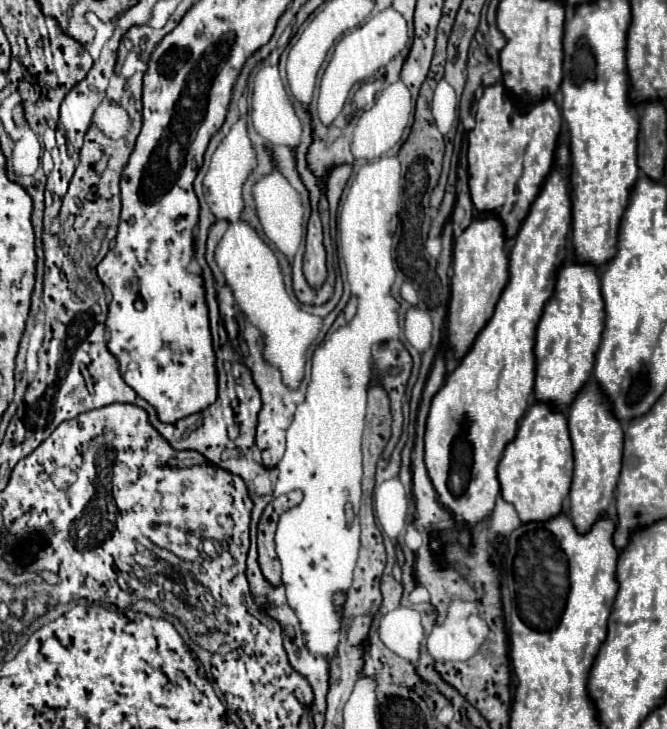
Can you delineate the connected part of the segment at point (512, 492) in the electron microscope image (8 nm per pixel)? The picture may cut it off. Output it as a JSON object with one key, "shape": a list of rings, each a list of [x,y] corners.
{"shape":[[[534,403],[520,421],[516,437],[504,449],[498,463],[498,481],[502,499],[516,507],[520,521],[544,521],[544,517],[560,513],[572,481],[572,443],[566,415],[556,413],[550,405]]]}

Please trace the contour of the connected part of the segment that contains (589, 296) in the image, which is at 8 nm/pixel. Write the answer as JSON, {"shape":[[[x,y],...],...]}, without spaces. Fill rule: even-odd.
{"shape":[[[582,263],[562,265],[552,297],[548,299],[536,331],[536,401],[556,401],[560,409],[572,405],[576,389],[592,377],[596,349],[600,347],[600,333],[604,331],[604,301],[600,295],[600,277],[596,267]]]}

